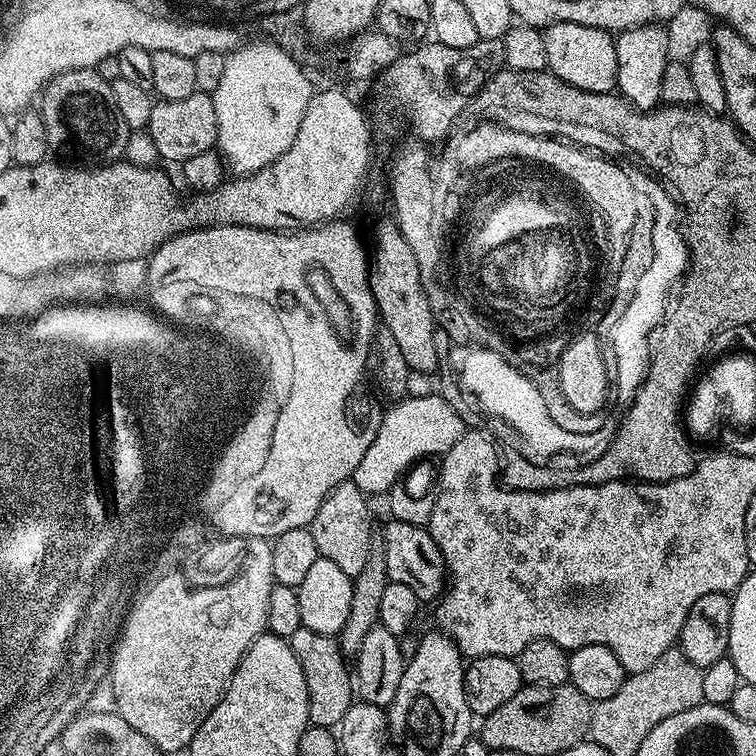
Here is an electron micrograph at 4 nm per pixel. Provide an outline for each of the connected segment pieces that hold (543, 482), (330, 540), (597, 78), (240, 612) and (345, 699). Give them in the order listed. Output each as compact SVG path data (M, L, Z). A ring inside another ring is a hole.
M680 322L664 324L663 328L652 330L648 336L648 358L649 367L640 388L633 397L627 412L623 416L616 435L595 458L589 459L589 464L581 468L546 468L543 463L528 460L521 454L513 454L505 464L502 464L503 487L513 492L550 492L553 488L575 488L578 484L605 484L611 480L628 480L631 478L636 482L651 482L663 484L665 480L677 480L683 476L689 476L696 469L698 456L692 453L693 445L686 435L685 425L682 423L682 401L690 388L690 381L686 379L686 366L682 360L682 354L688 350L682 350L686 342L680 342L686 332L678 330Z
M353 479L344 480L338 486L334 486L334 490L330 490L330 494L322 502L322 506L318 506L318 514L314 514L310 525L314 546L318 546L321 557L334 562L334 566L341 568L342 574L353 578L362 574L362 568L366 566L366 558L370 551L370 538L374 523L372 523L371 514L368 513L368 502L370 502L369 497L360 492Z
M574 22L550 24L543 29L548 59L547 71L562 82L587 92L612 92L616 88L616 42L613 33L594 26L578 26Z
M265 540L263 544L252 545L252 550L245 560L242 581L236 581L227 588L188 592L183 581L173 583L170 579L164 580L137 604L131 620L120 627L110 657L110 674L115 679L120 708L123 708L126 722L130 722L130 726L134 726L138 734L146 734L146 738L150 738L150 742L154 742L154 746L159 748L161 753L183 753L187 749L198 726L202 726L216 703L223 698L230 678L248 647L265 635L268 626L267 601L274 583L273 574L272 546ZM259 588L260 600L232 600L234 594L242 591L256 592Z
M302 627L294 630L290 643L294 658L298 658L302 665L302 675L306 678L309 725L335 729L342 714L346 714L346 710L354 702L354 676L349 665L348 668L344 665L346 654L340 649L339 639Z

